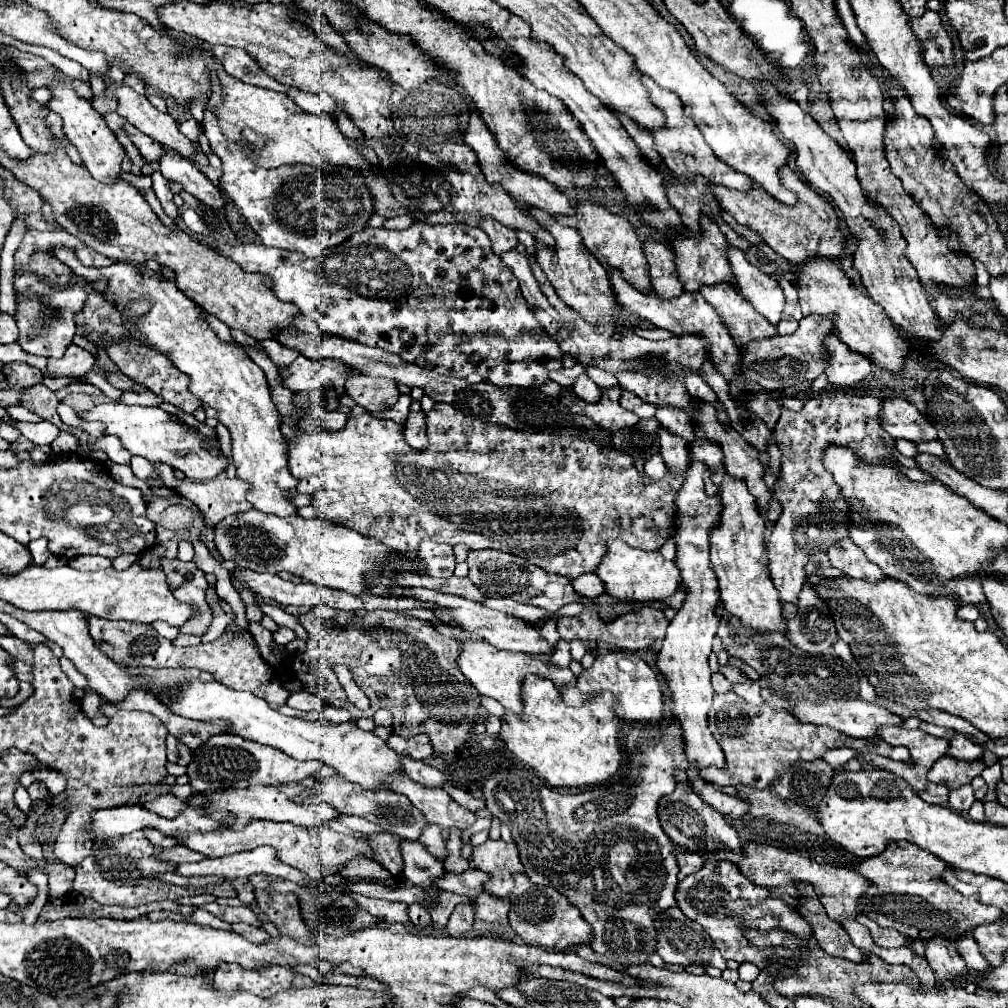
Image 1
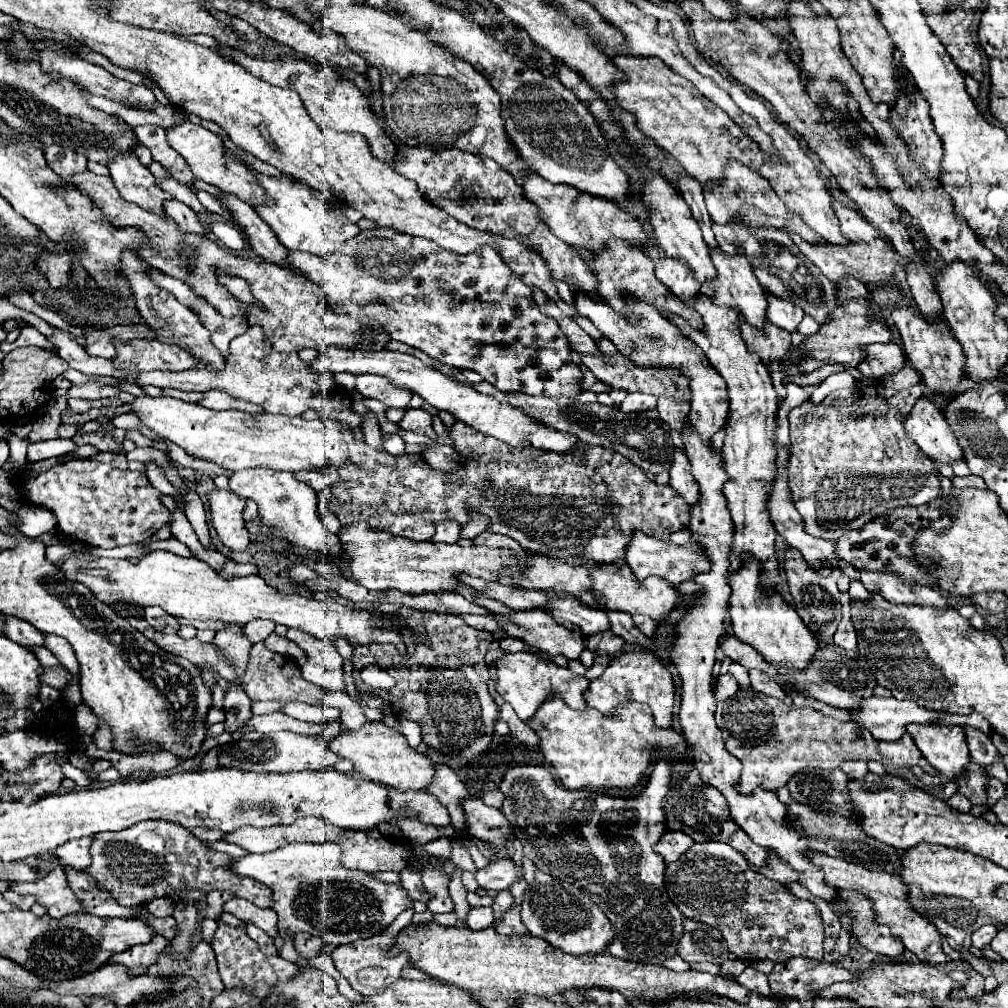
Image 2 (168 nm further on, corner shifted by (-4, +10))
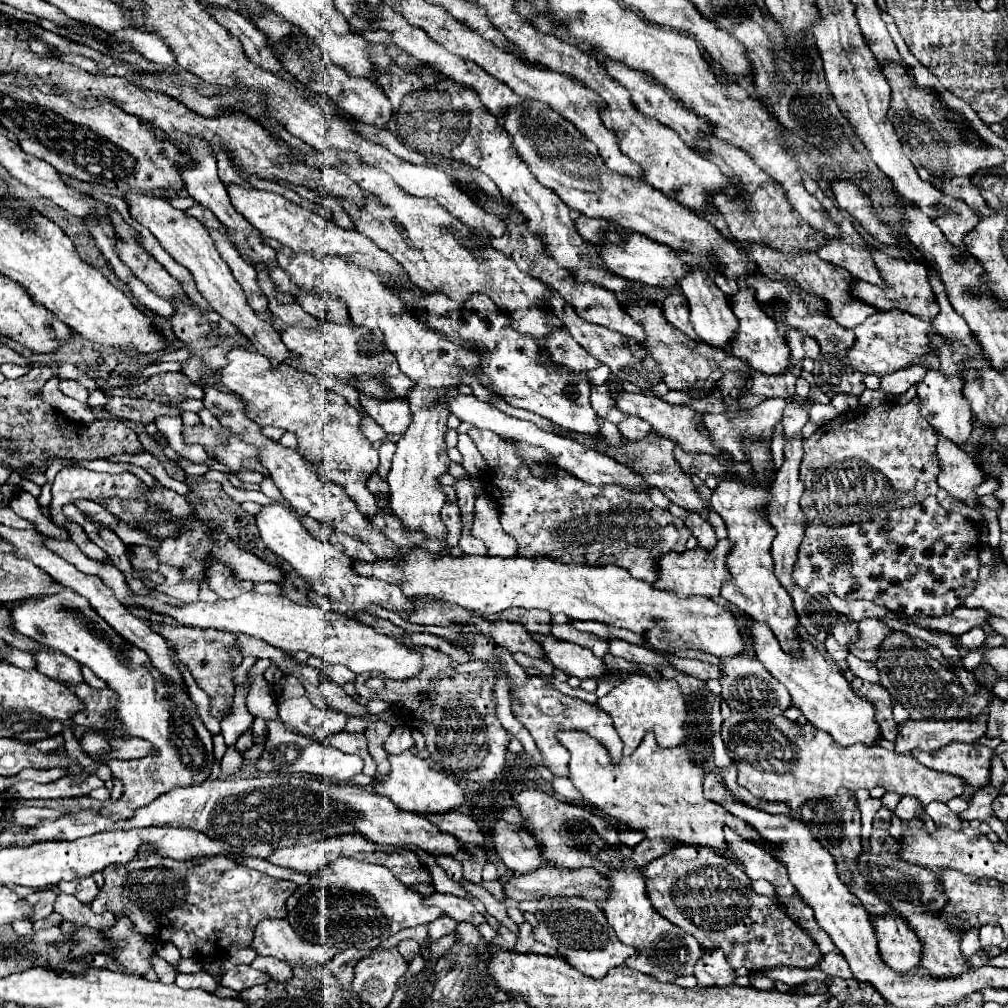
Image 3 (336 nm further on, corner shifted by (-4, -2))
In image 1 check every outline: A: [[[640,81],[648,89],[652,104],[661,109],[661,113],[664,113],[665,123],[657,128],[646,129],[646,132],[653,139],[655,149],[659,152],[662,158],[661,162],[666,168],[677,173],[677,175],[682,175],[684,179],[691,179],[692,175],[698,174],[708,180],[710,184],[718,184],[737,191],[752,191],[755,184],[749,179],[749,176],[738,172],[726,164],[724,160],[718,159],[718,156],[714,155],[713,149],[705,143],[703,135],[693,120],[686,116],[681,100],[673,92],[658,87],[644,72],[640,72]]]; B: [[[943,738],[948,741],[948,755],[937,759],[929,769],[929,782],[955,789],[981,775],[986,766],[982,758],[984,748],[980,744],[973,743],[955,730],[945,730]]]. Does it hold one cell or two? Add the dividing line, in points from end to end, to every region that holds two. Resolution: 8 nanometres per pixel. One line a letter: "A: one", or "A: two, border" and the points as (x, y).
A: one
B: two, border (948, 755), (970, 761), (982, 758)

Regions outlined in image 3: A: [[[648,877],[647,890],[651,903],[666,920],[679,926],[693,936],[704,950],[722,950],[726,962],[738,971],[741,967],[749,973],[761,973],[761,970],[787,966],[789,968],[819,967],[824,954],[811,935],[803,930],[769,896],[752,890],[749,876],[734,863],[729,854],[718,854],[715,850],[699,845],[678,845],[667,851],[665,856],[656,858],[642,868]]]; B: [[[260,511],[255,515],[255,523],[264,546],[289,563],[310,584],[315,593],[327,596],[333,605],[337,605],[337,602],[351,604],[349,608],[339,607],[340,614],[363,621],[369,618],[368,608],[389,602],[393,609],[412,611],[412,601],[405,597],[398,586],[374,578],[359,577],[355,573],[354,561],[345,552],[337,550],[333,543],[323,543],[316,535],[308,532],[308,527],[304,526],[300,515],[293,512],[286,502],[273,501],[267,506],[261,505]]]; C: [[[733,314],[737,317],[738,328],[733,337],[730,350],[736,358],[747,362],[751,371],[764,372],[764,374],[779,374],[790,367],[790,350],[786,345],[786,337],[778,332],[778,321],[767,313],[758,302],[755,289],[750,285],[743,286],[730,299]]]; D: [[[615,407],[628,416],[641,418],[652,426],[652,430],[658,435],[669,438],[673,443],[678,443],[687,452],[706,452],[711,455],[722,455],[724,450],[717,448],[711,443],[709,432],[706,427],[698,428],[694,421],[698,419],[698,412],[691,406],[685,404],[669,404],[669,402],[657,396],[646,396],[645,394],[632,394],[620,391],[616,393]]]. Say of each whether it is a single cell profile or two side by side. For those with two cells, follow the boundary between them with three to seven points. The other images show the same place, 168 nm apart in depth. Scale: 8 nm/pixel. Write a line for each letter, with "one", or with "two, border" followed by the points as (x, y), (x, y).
A: one
B: one
C: one
D: one

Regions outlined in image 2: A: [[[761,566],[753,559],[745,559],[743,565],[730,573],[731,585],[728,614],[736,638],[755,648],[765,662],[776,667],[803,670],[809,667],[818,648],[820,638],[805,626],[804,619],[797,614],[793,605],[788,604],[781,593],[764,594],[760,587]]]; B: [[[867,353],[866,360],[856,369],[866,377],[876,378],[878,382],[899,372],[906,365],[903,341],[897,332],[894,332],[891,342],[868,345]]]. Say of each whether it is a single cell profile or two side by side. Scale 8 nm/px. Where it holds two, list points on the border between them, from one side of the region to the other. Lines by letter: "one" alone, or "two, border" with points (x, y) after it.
A: one
B: one

